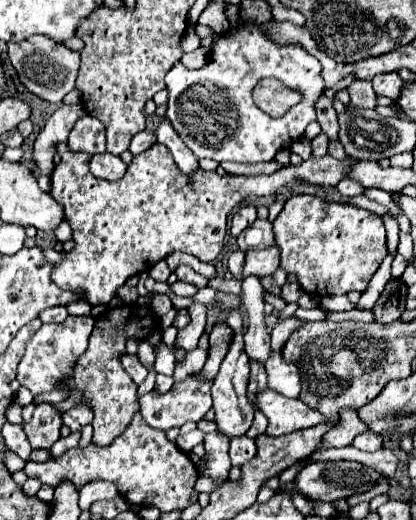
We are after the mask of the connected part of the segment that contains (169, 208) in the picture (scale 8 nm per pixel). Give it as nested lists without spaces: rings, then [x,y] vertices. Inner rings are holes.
[[[60,142],[56,148],[62,160],[50,176],[50,196],[64,206],[64,220],[72,226],[74,248],[60,262],[52,264],[52,282],[62,290],[80,294],[92,306],[110,304],[114,292],[130,276],[146,272],[170,252],[178,250],[202,262],[212,262],[224,246],[230,210],[246,196],[276,194],[290,180],[336,186],[344,178],[344,170],[356,160],[352,156],[344,160],[336,160],[330,154],[322,158],[312,156],[272,176],[218,176],[216,172],[198,170],[198,182],[188,182],[188,176],[180,174],[172,154],[164,146],[154,144],[134,156],[122,180],[106,182],[92,176],[88,168],[90,154],[72,152],[66,142]]]

